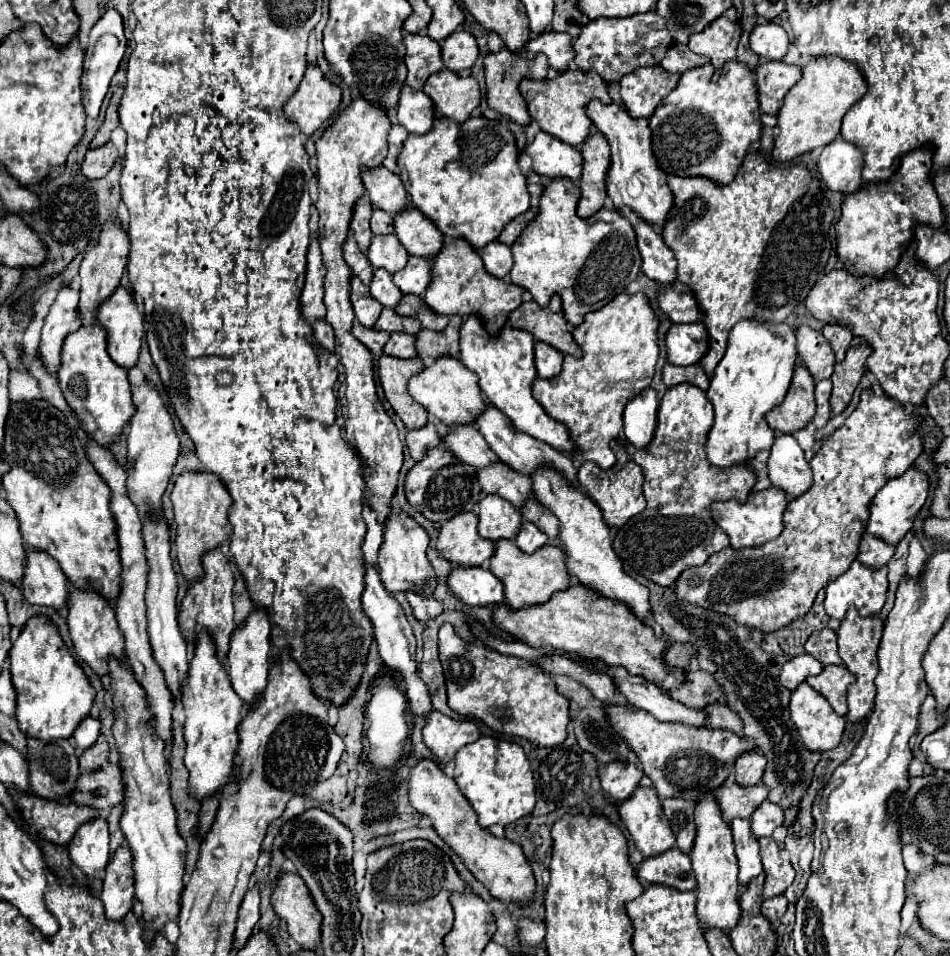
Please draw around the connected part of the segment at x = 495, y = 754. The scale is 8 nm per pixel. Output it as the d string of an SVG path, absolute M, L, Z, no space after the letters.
M481 736L473 744L463 746L455 756L453 778L463 796L475 808L483 828L489 828L491 824L507 826L531 814L535 808L535 782L531 766L523 748L515 742L505 742L495 736Z

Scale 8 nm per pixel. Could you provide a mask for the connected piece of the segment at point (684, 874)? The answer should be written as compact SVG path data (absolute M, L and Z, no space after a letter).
M677 848L653 858L645 858L641 866L637 866L637 878L641 884L663 884L681 892L695 890L691 860Z

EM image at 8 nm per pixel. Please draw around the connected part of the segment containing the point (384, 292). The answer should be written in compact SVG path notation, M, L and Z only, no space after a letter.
M381 268L375 270L373 280L371 280L371 284L369 284L369 292L371 292L371 296L373 296L377 302L381 302L381 304L387 306L387 308L395 308L397 302L399 302L399 298L403 296L401 290L393 284L391 274L389 274L387 270L381 270Z

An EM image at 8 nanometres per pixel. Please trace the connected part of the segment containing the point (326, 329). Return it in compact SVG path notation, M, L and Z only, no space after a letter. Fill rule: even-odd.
M319 318L315 320L313 324L313 330L315 330L315 340L325 346L329 352L333 352L333 346L335 346L335 336L333 336L333 328L329 326L329 322L325 318Z

